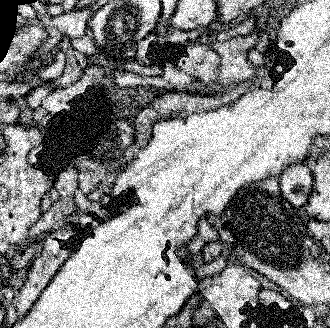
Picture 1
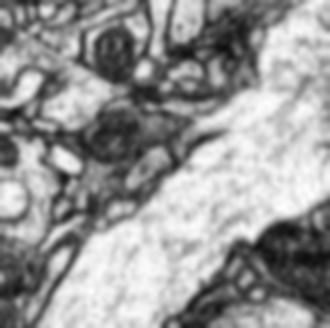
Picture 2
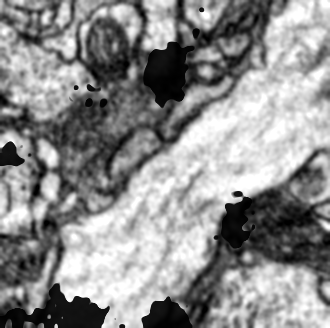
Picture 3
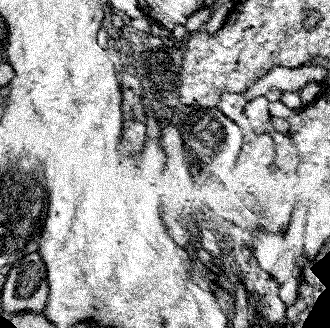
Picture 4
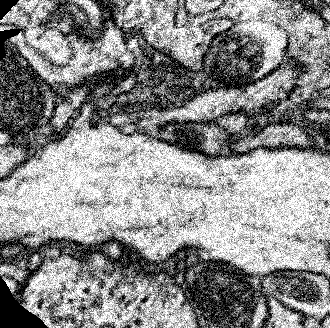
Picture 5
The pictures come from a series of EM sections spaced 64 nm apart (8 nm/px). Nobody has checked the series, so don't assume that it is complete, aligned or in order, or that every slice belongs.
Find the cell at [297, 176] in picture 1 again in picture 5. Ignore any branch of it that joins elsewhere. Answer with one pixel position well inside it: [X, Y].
[308, 293]

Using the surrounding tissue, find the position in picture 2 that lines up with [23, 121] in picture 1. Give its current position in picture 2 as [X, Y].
[27, 129]

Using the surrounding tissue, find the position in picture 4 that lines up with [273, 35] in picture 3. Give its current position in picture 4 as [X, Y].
[204, 308]

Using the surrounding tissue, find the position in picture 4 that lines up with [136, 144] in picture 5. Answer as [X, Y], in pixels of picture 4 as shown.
[106, 71]

